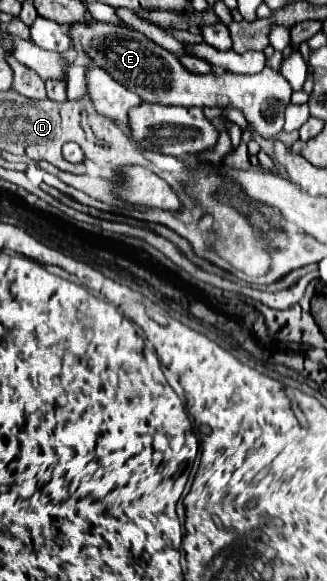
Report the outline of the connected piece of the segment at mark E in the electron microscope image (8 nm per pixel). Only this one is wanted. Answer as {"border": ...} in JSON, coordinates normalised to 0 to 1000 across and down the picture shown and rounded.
{"border":[[[318,38],[226,41],[208,52],[251,72],[251,86],[269,90],[287,107],[343,127],[373,148],[416,158],[440,176],[489,176],[508,182],[612,182],[612,186],[728,186],[777,224],[813,238],[838,238],[869,217],[869,189],[887,179],[893,151],[850,120],[813,114],[789,127],[587,127],[550,110],[550,100],[440,59],[343,45]]]}

